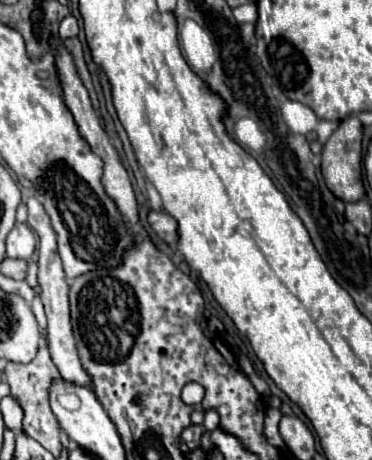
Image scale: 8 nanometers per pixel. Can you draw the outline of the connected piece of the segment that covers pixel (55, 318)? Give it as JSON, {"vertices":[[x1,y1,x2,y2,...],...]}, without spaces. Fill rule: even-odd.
{"vertices":[[34,196,28,198,26,202,28,206,28,224,30,228,38,234,40,238,40,258,38,258,38,286,40,286,40,298,46,310,46,318,48,318,48,344,50,344,50,356,54,360,54,364,60,370,60,376,68,382,74,384,82,384,82,386,90,386,90,376,86,374,86,370,80,364,78,352,76,352,76,342,72,336,72,326,70,326,70,310,68,310,68,280,62,268,62,260,58,260,58,244,56,244,56,236,54,236,54,228,50,228,50,218,46,216,46,210,42,208,42,202]]}

